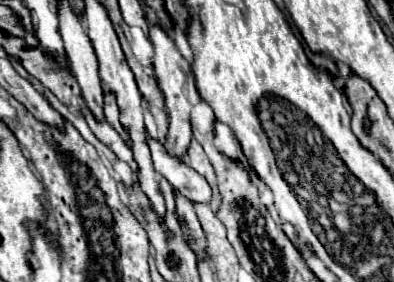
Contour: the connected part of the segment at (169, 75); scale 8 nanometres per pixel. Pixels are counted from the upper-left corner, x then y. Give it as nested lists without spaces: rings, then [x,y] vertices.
[[[148,21],[148,37],[154,45],[154,73],[158,79],[158,85],[166,97],[166,107],[170,113],[170,131],[168,131],[168,151],[180,159],[184,159],[188,143],[192,139],[190,129],[190,111],[200,101],[200,95],[194,85],[194,75],[190,71],[190,63],[182,57],[182,53],[176,47],[176,41],[170,37],[166,29],[162,29],[156,21]]]

